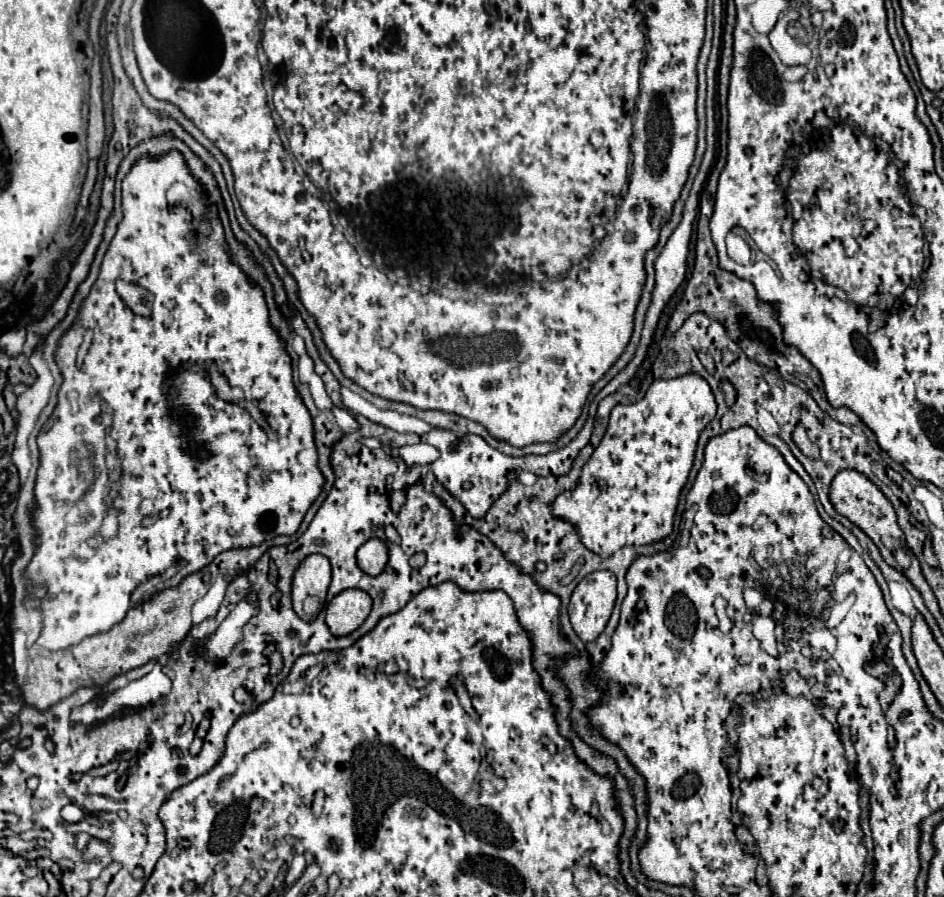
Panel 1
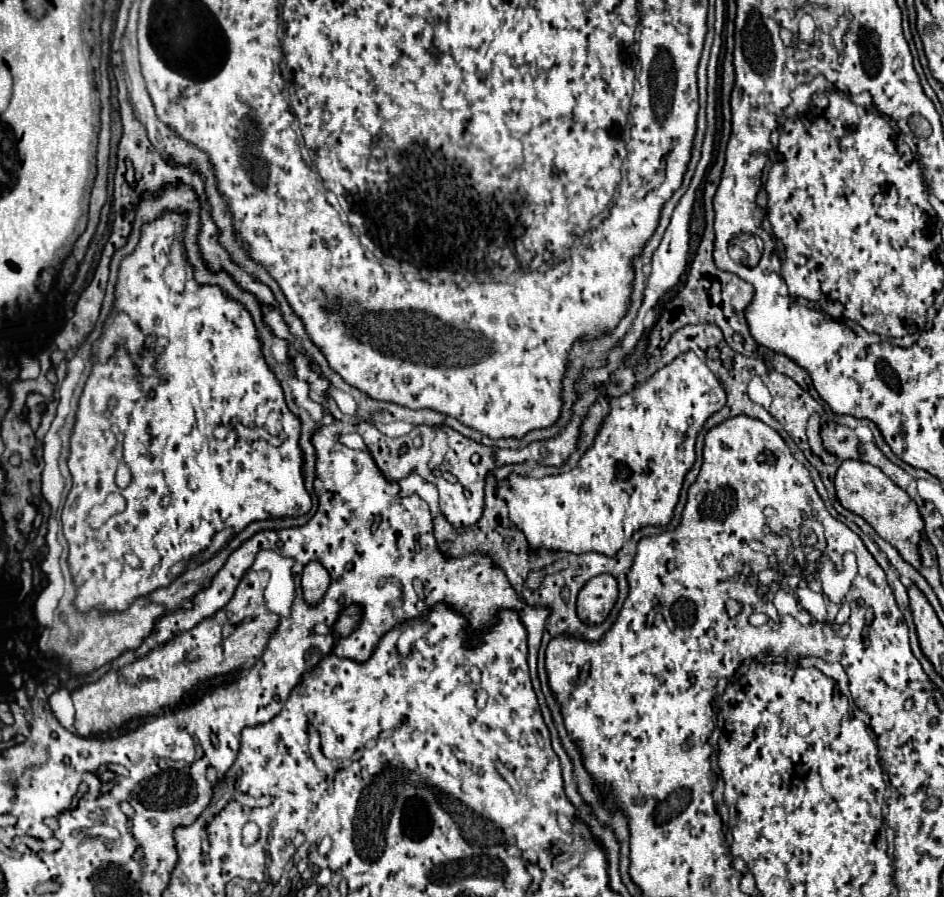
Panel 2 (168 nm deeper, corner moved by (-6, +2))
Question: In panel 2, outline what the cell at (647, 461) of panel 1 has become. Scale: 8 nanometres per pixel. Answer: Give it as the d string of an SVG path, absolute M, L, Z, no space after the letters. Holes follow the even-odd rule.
M686 351L658 369L646 381L634 385L632 391L610 399L608 403L610 411L600 425L594 445L580 457L572 471L542 479L512 473L508 479L496 481L496 493L508 505L510 525L524 533L528 553L536 553L538 549L566 551L576 555L594 551L614 557L622 543L626 543L640 527L668 525L678 503L684 475L690 471L696 459L696 435L704 421L724 407L726 393L706 363L700 361L694 351Z

